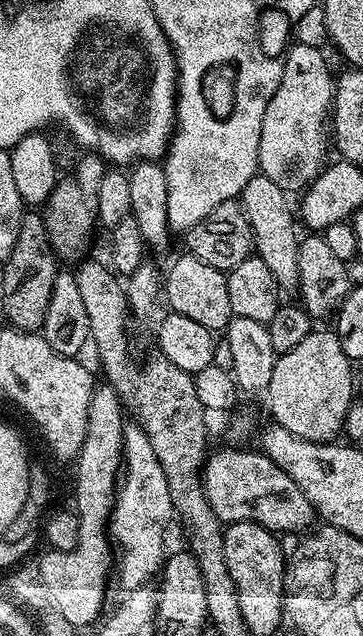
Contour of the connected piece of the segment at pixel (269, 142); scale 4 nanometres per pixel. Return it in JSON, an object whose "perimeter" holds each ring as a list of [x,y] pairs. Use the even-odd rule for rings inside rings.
{"perimeter":[[[297,44],[291,45],[291,50],[285,51],[284,54],[284,72],[277,75],[276,81],[278,86],[273,87],[274,95],[272,100],[268,100],[268,108],[264,108],[264,124],[260,128],[260,148],[258,149],[258,168],[261,174],[268,176],[268,180],[273,180],[275,184],[280,184],[280,188],[287,192],[295,192],[294,190],[301,191],[303,188],[310,185],[324,169],[324,163],[327,161],[326,158],[326,142],[328,146],[328,134],[322,129],[327,129],[328,119],[332,114],[332,103],[334,101],[334,88],[335,88],[335,75],[330,75],[330,66],[326,63],[326,58],[322,55],[323,51],[316,46],[300,46]]]}

